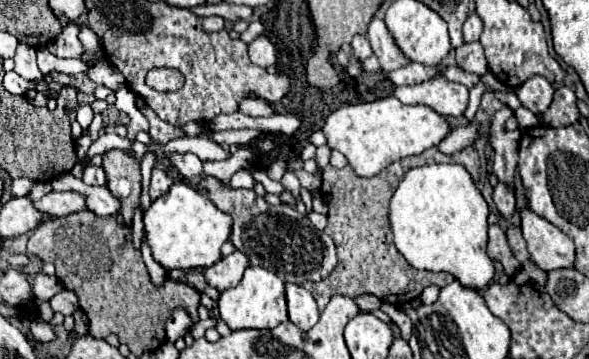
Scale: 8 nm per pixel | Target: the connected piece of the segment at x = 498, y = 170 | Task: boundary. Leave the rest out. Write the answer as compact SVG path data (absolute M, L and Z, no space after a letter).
M511 109L495 111L491 125L489 125L489 145L495 151L493 173L497 175L499 183L513 189L513 173L517 167L517 147L521 131L507 131L505 121L513 115Z

